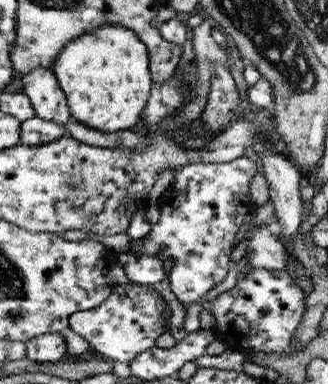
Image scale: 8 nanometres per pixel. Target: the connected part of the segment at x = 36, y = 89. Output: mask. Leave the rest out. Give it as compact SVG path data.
M40 67L24 74L19 86L23 87L23 93L35 107L37 117L62 124L68 135L66 124L72 119L68 98L53 68Z

